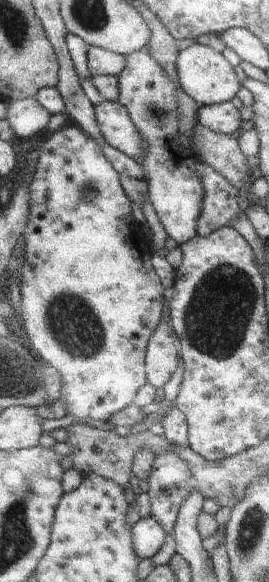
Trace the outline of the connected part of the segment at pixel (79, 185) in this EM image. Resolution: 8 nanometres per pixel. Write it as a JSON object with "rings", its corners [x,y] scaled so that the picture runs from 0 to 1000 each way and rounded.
{"rings":[[[238,218],[230,223],[216,223],[193,230],[193,234],[171,241],[145,258],[145,270],[138,275],[138,284],[130,285],[130,301],[112,316],[112,371],[108,383],[97,390],[89,400],[89,416],[93,421],[93,445],[89,454],[78,462],[78,546],[86,550],[86,564],[93,569],[93,588],[104,595],[119,595],[130,598],[134,608],[141,608],[141,615],[167,624],[171,627],[193,629],[201,636],[230,646],[230,670],[223,672],[223,691],[238,694],[238,701],[245,710],[268,718],[283,722],[283,727],[301,727],[305,730],[320,730],[320,725],[335,725],[335,722],[349,722],[349,725],[372,725],[372,722],[387,722],[401,727],[401,718],[416,718],[424,711],[439,711],[446,704],[472,703],[476,698],[498,696],[506,691],[506,680],[520,668],[546,660],[546,598],[558,591],[565,576],[580,570],[587,558],[602,552],[602,546],[617,534],[617,521],[610,517],[610,491],[602,491],[602,485],[595,485],[595,474],[580,471],[580,460],[565,457],[565,440],[572,440],[580,428],[565,424],[565,411],[550,409],[546,392],[539,387],[506,381],[506,375],[498,375],[498,364],[491,364],[491,354],[483,354],[487,340],[472,335],[472,328],[461,326],[457,314],[450,313],[450,302],[442,294],[431,292],[428,285],[416,282],[413,273],[401,271],[394,265],[387,265],[383,253],[372,251],[364,244],[357,244],[357,237],[342,237],[338,230],[327,230],[320,223],[305,218]]]}

